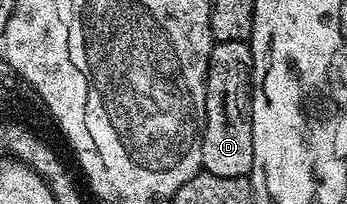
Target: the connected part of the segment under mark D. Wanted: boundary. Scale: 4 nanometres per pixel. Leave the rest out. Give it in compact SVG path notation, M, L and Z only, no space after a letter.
M216 41L210 51L206 79L202 169L210 175L248 177L253 167L252 47L248 41Z

